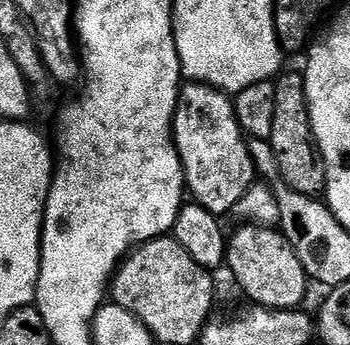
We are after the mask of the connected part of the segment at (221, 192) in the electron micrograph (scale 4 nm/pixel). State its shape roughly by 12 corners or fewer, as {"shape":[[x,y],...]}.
{"shape":[[185,83],[187,195],[227,217],[258,180],[233,97]]}

